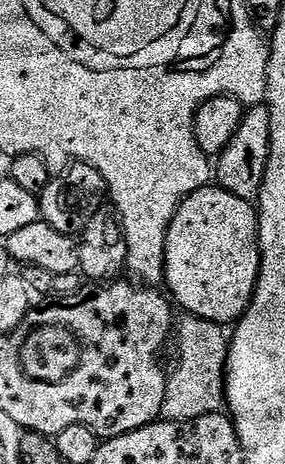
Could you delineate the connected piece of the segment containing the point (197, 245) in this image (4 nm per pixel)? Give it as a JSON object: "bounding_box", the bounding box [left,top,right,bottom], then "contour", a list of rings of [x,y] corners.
{"bounding_box":[163,184,260,328],"contour":[[[208,184],[190,194],[179,205],[167,229],[163,269],[165,286],[171,289],[170,297],[178,309],[180,306],[181,309],[187,310],[183,312],[190,317],[216,322],[224,328],[238,323],[251,306],[255,285],[259,279],[260,264],[259,215],[252,203],[241,200],[241,196],[233,196],[233,192],[218,184]]]}

